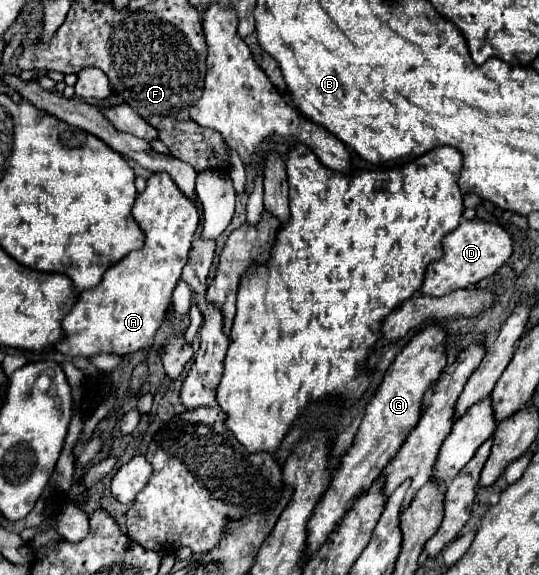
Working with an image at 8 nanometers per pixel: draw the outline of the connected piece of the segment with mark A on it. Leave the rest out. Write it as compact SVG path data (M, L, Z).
M156 172L148 178L146 190L136 196L132 214L146 234L144 248L130 252L106 270L98 286L78 296L74 308L62 318L62 332L66 336L54 346L60 354L88 358L106 352L124 356L152 346L156 330L162 326L172 302L176 282L188 262L200 214L196 202L184 196L166 172Z

